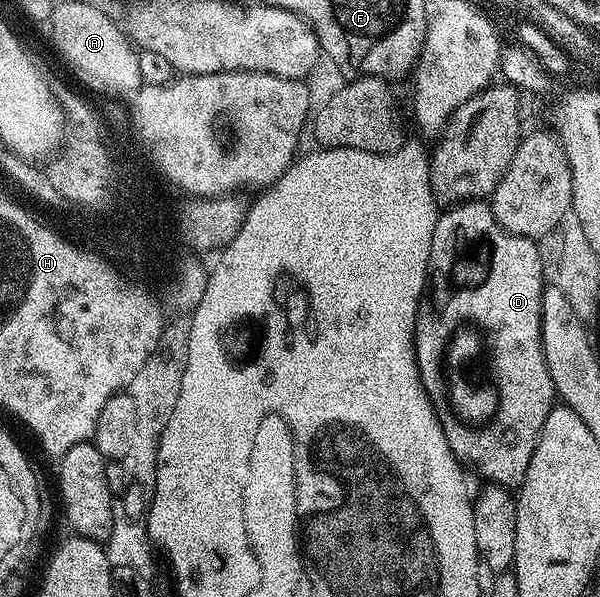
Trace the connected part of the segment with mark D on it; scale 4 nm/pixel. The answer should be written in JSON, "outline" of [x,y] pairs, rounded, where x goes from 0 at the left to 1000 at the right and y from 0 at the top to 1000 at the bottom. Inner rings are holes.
{"outline":[[[810,338],[760,340],[747,345],[733,358],[722,384],[715,479],[698,516],[698,529],[692,533],[692,603],[698,613],[698,630],[708,658],[718,668],[718,677],[723,678],[728,698],[735,705],[742,739],[748,739],[748,752],[755,752],[755,759],[773,784],[785,787],[787,782],[805,806],[828,816],[858,819],[877,802],[882,772],[888,765],[888,752],[895,745],[902,719],[908,712],[908,698],[915,698],[920,682],[928,675],[925,647],[915,631],[915,611],[908,611],[908,591],[902,578],[902,504],[908,479],[905,456],[908,446],[897,422],[893,402],[837,387]]]}

